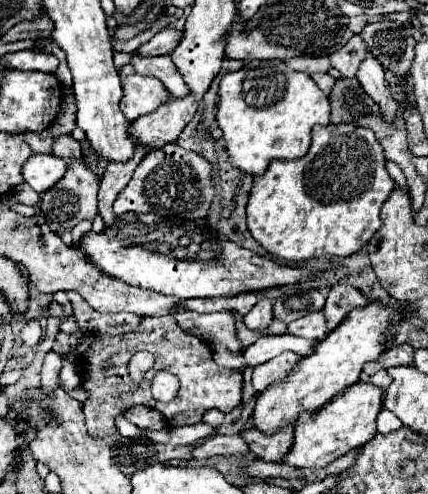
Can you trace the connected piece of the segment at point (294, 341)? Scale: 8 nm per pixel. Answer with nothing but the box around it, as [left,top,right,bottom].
[243,334,313,366]

